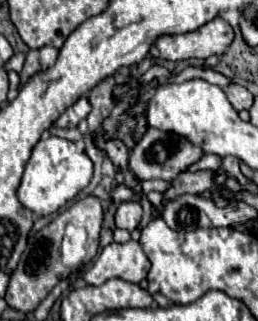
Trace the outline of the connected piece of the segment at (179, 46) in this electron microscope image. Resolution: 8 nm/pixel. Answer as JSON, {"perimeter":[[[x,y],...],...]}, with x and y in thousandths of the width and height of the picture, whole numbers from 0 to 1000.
{"perimeter":[[[829,56],[752,100],[612,118],[605,150],[620,156],[628,181],[698,193],[721,181],[806,181],[822,168],[853,174],[899,137],[899,125],[899,81],[860,56]]]}

